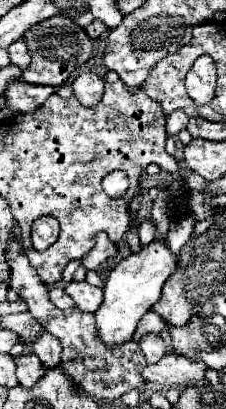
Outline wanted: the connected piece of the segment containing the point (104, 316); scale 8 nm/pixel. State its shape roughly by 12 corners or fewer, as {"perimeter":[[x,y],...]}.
{"perimeter":[[162,241],[110,271],[94,313],[108,349],[132,339],[176,271]]}

